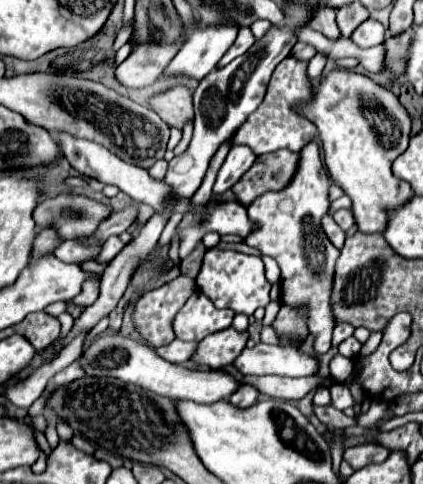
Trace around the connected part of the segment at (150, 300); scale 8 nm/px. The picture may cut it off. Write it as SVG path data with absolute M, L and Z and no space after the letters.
M181 275L167 285L145 293L133 311L133 319L137 331L149 341L151 347L169 345L175 339L173 319L177 311L185 305L189 295L197 287L193 287L193 279L189 275Z

